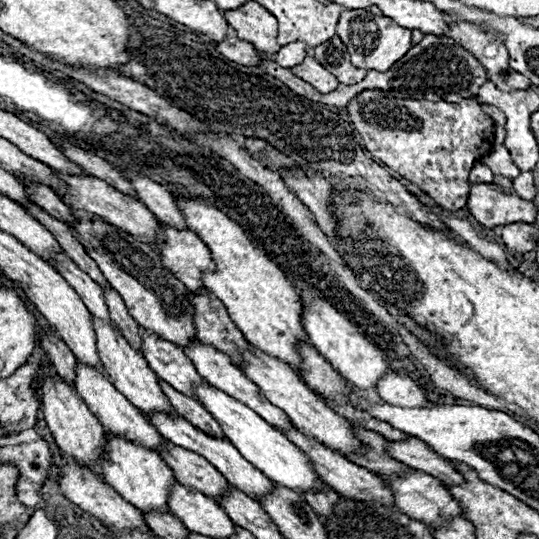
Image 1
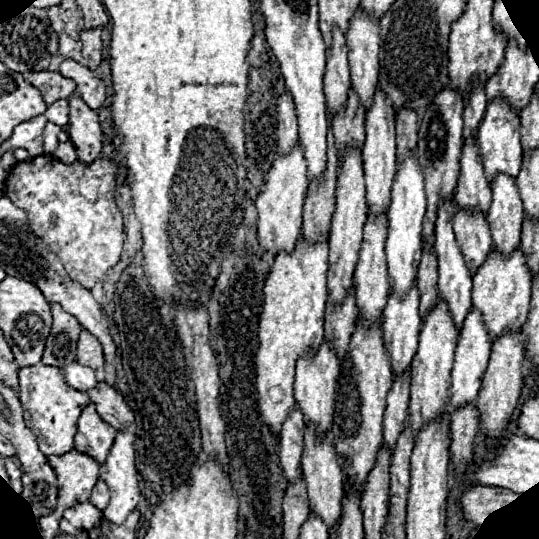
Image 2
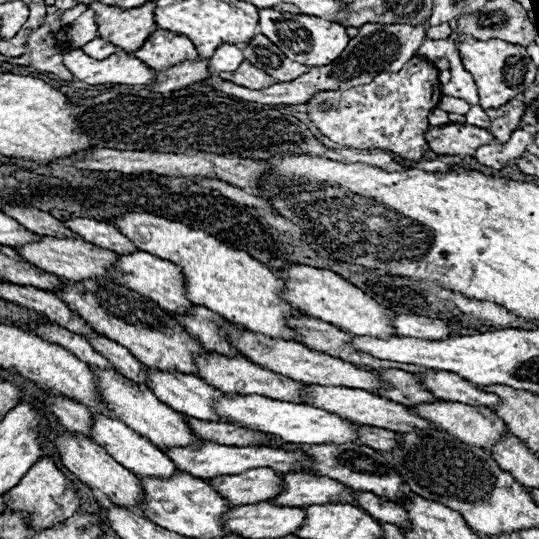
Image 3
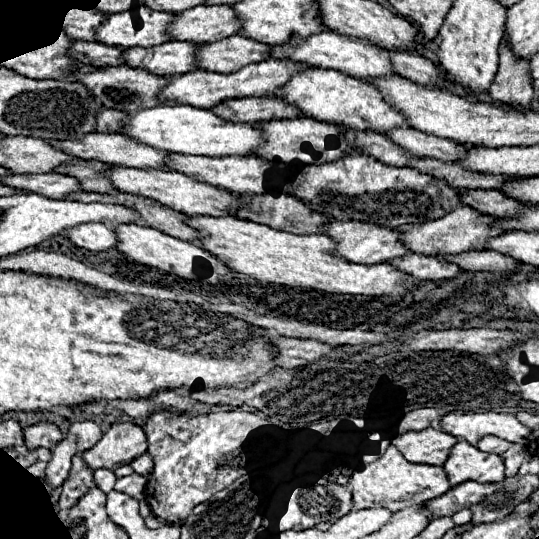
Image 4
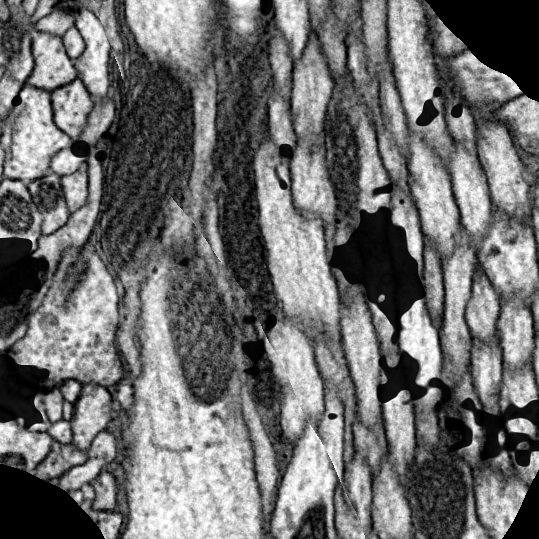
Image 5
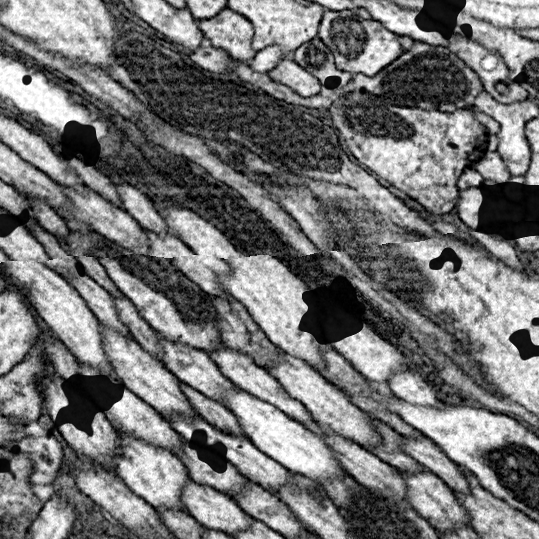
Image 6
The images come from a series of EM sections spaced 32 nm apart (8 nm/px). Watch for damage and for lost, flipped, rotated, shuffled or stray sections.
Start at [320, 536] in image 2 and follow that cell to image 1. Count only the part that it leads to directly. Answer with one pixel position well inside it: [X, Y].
[31, 141]

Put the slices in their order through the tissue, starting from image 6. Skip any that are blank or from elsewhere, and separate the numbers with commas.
6, 1, 4, 5, 3, 2

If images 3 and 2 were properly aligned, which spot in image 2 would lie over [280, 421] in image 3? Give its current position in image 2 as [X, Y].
[408, 218]

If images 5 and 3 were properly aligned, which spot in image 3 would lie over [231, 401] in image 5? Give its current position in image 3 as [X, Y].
[425, 266]

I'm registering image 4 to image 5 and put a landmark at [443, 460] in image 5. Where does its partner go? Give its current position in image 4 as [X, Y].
[88, 107]

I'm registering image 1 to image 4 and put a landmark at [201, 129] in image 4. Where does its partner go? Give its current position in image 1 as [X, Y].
[235, 425]

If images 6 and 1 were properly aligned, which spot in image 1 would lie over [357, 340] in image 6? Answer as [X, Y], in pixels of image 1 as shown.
[346, 344]

